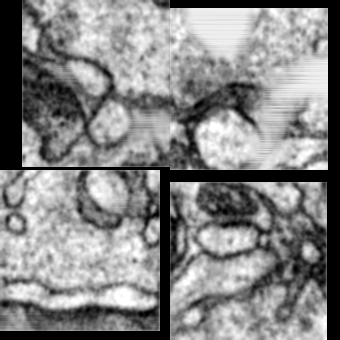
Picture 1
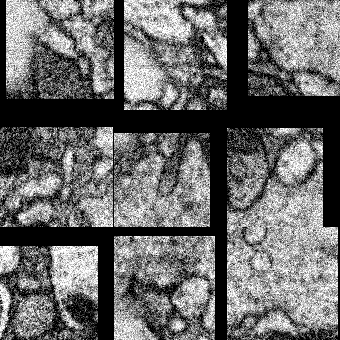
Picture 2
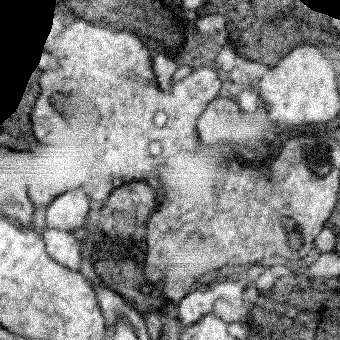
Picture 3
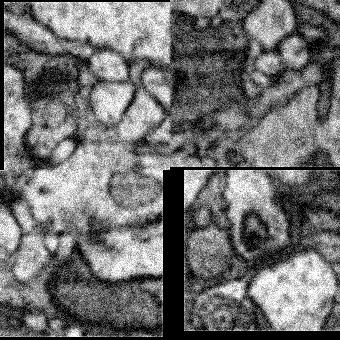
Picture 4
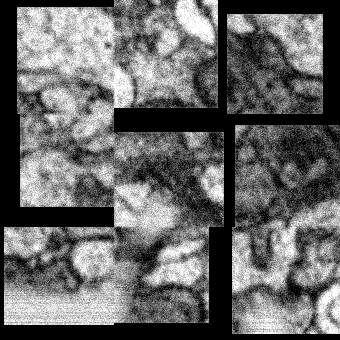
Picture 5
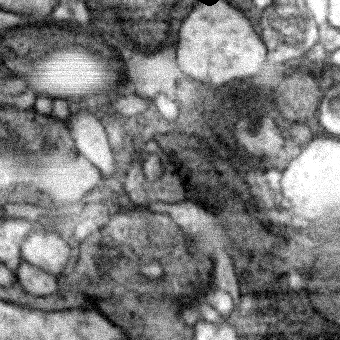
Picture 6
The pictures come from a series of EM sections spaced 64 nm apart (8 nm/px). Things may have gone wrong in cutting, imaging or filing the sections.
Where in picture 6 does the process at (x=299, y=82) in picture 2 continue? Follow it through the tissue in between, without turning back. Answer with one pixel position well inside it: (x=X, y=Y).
(x=38, y=282)

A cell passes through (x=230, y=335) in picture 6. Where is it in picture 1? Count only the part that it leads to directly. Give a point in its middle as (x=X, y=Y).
(x=220, y=240)

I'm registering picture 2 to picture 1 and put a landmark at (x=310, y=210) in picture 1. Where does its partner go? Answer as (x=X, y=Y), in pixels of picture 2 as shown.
(x=214, y=55)

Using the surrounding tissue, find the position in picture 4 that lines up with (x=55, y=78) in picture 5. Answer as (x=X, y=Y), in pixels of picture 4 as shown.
(x=110, y=44)

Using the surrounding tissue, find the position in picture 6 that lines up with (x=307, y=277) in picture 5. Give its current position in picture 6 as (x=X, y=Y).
(x=124, y=210)

